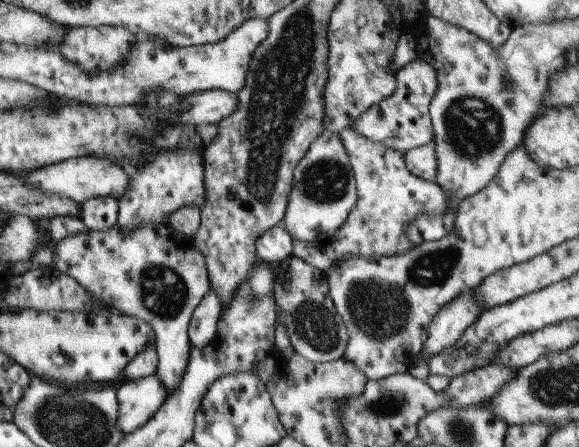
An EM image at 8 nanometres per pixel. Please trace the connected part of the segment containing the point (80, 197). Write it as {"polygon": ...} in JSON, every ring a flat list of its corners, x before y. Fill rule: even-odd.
{"polygon":[[96,157,62,160,62,163,58,162,32,170,28,177,25,176,22,179,29,186,38,188,44,193,64,196,79,204,92,198,105,197,111,197,118,203,129,182,128,173,118,169,118,165]]}

